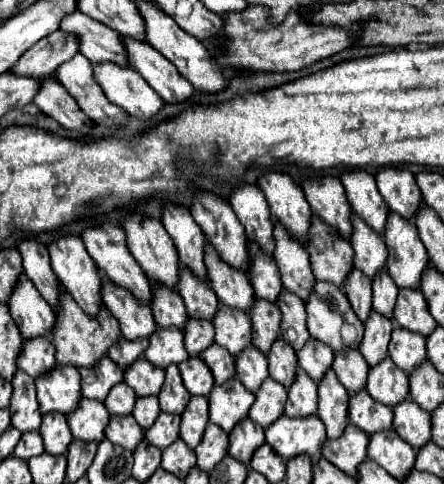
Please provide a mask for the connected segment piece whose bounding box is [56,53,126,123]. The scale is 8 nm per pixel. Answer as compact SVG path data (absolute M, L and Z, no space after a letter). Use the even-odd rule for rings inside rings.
M78 53L68 63L62 63L60 67L56 67L56 79L76 99L80 109L90 119L104 121L106 117L112 117L118 123L124 123L126 111L116 107L116 105L112 105L104 97L100 85L94 81L92 63L84 55Z

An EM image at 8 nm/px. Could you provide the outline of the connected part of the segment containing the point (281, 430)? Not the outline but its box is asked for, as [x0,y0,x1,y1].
[266,415,326,463]

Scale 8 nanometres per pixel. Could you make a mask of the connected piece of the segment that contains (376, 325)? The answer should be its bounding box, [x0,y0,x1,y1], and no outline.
[360,311,392,367]

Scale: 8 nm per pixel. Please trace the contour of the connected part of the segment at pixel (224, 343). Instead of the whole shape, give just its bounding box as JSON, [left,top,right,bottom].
[214,305,252,357]

